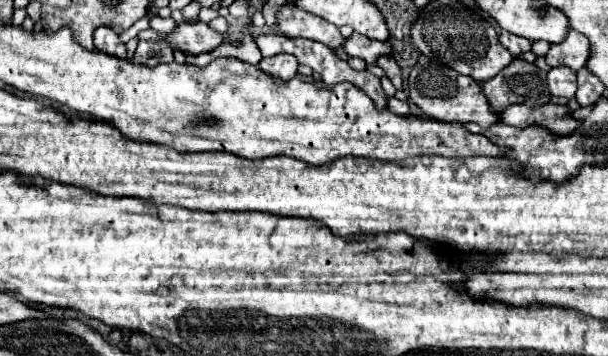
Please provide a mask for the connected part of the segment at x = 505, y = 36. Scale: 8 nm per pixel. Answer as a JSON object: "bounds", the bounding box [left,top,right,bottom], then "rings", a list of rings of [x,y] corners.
{"bounds":[499,31,533,57],"rings":[[[501,31],[501,33],[499,33],[499,41],[501,41],[501,45],[505,45],[515,57],[521,55],[521,53],[525,53],[525,51],[529,51],[529,49],[531,49],[531,43],[533,43],[533,41],[525,39],[525,37],[517,37],[517,35],[509,33],[509,31]]]}

